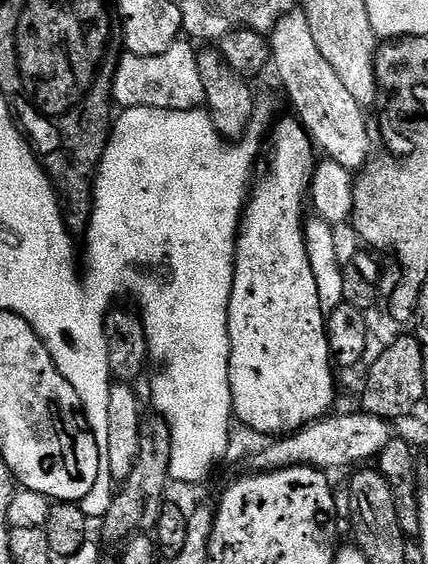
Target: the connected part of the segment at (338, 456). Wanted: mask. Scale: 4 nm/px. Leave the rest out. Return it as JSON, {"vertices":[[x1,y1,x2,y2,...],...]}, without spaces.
{"vertices":[[366,412,359,414,336,414,324,417,313,424,301,429,300,432,290,433,272,441,267,448,257,453,251,460,256,473,277,471,293,467,318,468,331,472,333,468,351,466,361,460,376,459,387,445,395,438,392,423,379,419]]}

